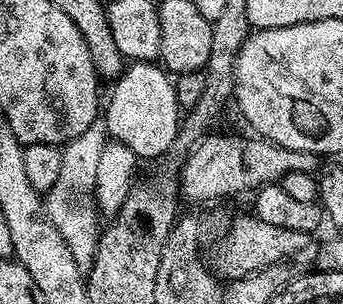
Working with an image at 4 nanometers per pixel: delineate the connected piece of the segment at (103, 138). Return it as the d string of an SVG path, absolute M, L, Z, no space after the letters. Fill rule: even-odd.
M99 117L93 121L87 131L61 148L59 178L53 184L50 198L46 203L53 225L60 231L61 237L68 242L73 258L83 269L89 268L94 260L95 248L100 236L100 224L98 225L96 221L98 220L97 208L90 198L94 194L97 163L101 158L101 152L104 151L108 136L105 118Z

